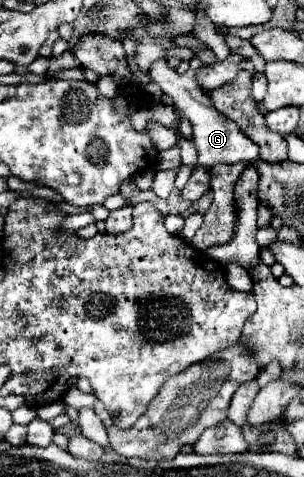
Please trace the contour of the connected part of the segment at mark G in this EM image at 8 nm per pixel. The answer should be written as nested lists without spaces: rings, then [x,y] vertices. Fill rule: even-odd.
[[[163,58],[151,64],[149,76],[155,84],[159,84],[163,94],[169,96],[173,100],[173,104],[193,124],[193,142],[199,152],[199,166],[211,170],[217,164],[237,164],[237,162],[247,162],[247,160],[259,158],[257,144],[253,140],[249,140],[243,132],[239,132],[239,128],[229,118],[221,116],[221,112],[217,112],[213,108],[209,96],[205,96],[201,92],[201,88],[197,88],[197,80],[193,80],[193,76],[181,78],[173,68],[169,68],[167,60],[163,60]]]

